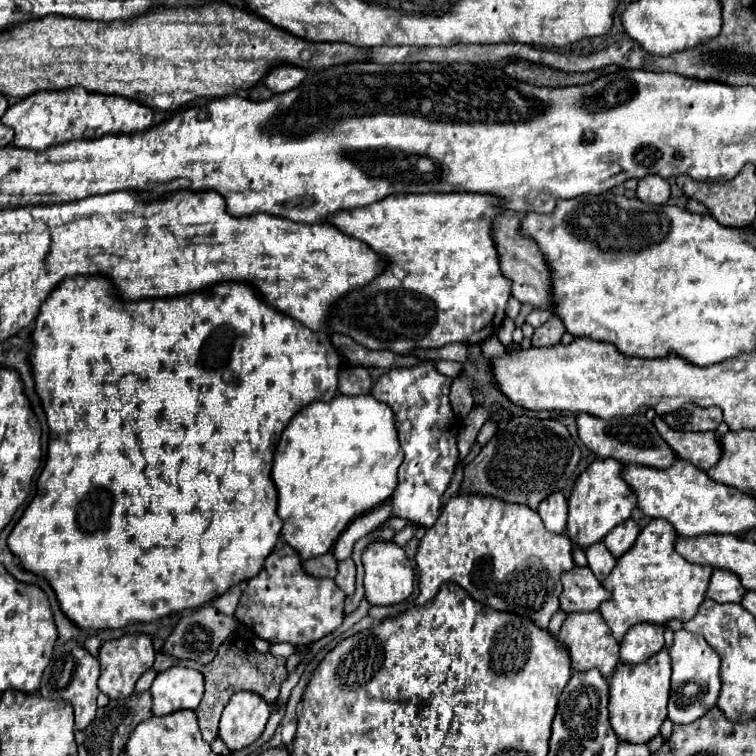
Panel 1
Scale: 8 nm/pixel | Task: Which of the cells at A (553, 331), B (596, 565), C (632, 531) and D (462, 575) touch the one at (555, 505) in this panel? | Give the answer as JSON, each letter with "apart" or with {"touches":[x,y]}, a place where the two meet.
{"A":"apart","B":"apart","C":"apart","D":{"touches":[545,526]}}

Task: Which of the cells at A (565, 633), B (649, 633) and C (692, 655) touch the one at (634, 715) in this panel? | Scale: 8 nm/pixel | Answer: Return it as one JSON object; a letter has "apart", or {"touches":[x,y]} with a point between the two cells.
{"A":{"touches":[614,670]},"B":{"touches":[643,661]},"C":{"touches":[670,681]}}

